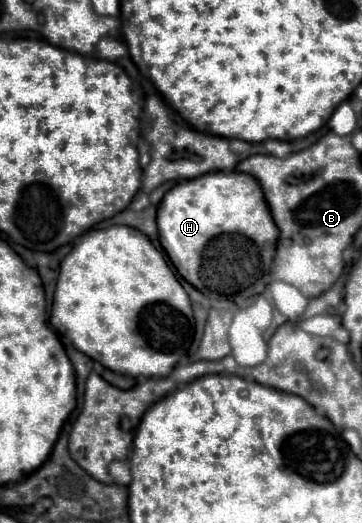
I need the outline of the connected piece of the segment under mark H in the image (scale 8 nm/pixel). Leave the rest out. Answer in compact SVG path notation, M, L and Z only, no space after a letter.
M215 171L177 183L157 209L159 243L179 275L205 297L235 301L239 293L265 283L279 239L261 185L239 171Z

